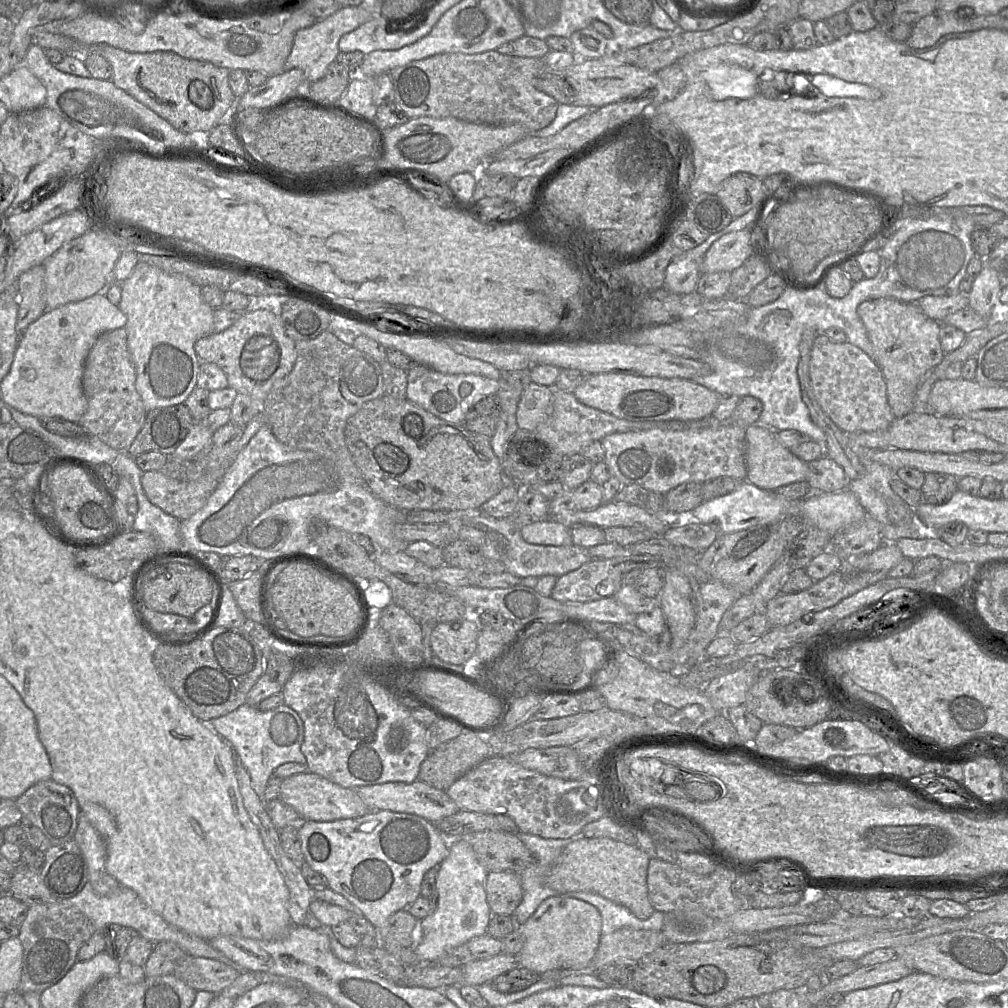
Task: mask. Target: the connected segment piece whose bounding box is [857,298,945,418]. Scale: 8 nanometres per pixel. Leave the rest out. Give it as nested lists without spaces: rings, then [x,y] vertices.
[[[894,298],[863,301],[857,311],[873,345],[875,362],[886,381],[888,404],[895,418],[901,418],[913,411],[919,385],[944,358],[939,338],[942,324],[927,317],[916,303]]]

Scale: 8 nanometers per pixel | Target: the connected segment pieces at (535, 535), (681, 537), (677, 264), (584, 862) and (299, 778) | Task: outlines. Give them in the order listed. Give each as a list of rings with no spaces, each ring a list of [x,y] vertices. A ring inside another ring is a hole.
[[[543,518],[520,527],[523,539],[535,545],[567,546],[573,544],[570,527]]]
[[[690,522],[683,526],[670,527],[663,537],[673,545],[703,552],[714,543],[719,534],[715,526]]]
[[[678,254],[668,265],[663,288],[675,294],[689,294],[696,291],[701,275],[702,261]]]
[[[576,837],[564,848],[547,876],[547,885],[558,895],[569,892],[593,892],[629,909],[635,916],[647,919],[654,912],[647,888],[651,858],[637,845],[628,845],[606,837]]]
[[[309,771],[284,778],[280,786],[279,798],[291,806],[302,820],[328,822],[359,818],[372,811],[355,789],[342,787]]]

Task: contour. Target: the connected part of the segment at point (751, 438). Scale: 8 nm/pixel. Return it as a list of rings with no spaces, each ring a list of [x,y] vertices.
[[[760,423],[745,427],[745,457],[747,466],[746,480],[766,491],[774,491],[782,486],[796,482],[806,482],[809,477],[807,463],[796,457],[790,449],[783,446],[778,441],[774,430]]]

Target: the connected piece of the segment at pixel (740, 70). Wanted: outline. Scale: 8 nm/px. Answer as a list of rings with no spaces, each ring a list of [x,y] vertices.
[[[720,64],[703,70],[709,96],[715,100],[730,97],[748,99],[757,94],[757,75],[738,65]]]

